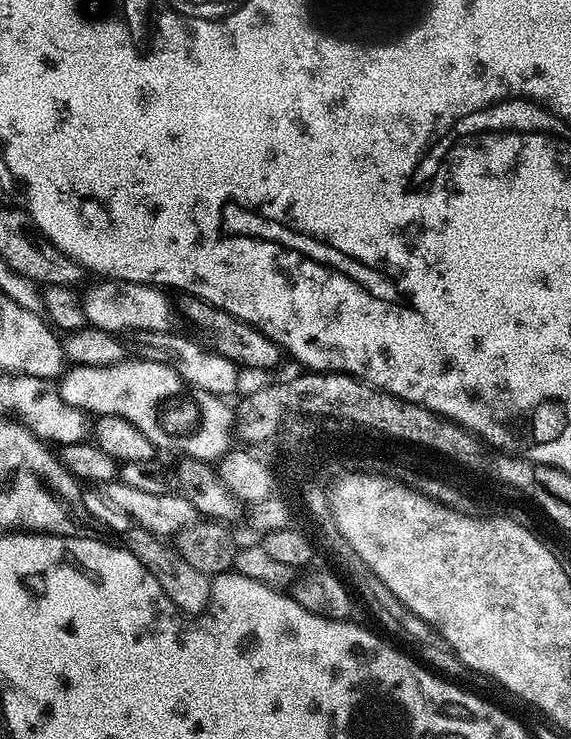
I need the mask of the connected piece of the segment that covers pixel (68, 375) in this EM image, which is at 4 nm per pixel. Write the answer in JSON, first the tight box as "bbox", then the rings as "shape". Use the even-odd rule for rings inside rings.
{"bbox":[58,358,234,462],"shape":[[[125,358],[110,366],[72,366],[59,377],[58,387],[70,406],[93,417],[126,418],[157,449],[170,448],[183,457],[215,462],[234,440],[234,412],[227,399],[191,388],[175,370],[153,360]]]}

